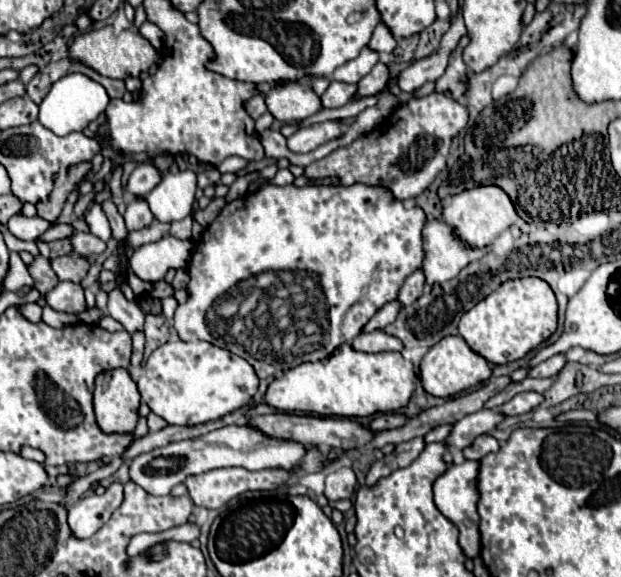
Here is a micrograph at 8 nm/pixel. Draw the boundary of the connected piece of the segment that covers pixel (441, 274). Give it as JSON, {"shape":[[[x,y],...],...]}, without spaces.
{"shape":[[[440,219],[440,221],[426,223],[424,251],[426,251],[426,259],[422,263],[422,269],[426,273],[426,281],[434,285],[456,277],[468,263],[488,255],[492,247],[490,245],[472,247],[464,243],[456,235],[454,227]]]}

